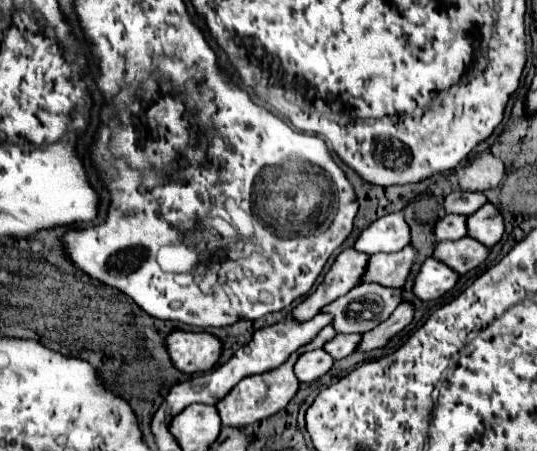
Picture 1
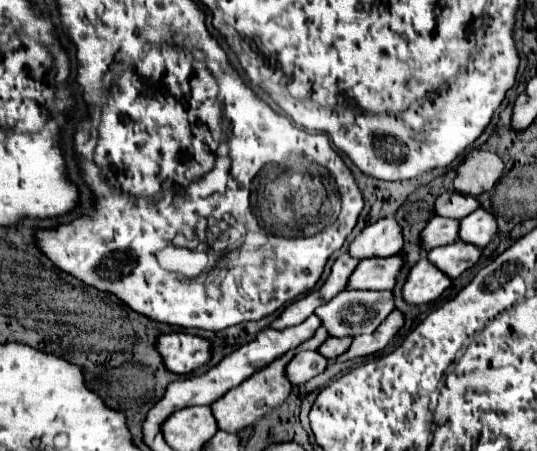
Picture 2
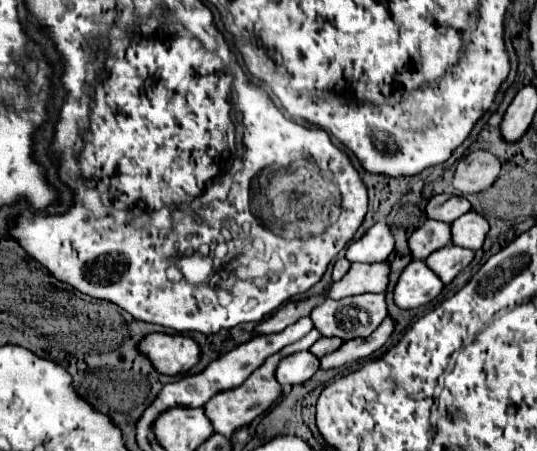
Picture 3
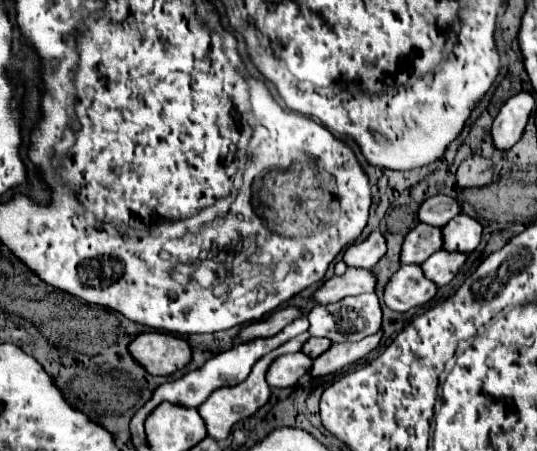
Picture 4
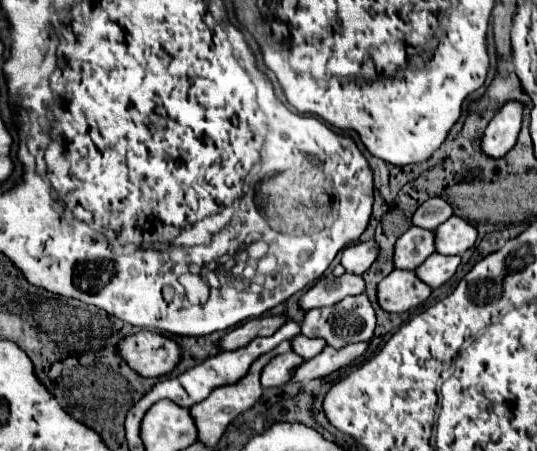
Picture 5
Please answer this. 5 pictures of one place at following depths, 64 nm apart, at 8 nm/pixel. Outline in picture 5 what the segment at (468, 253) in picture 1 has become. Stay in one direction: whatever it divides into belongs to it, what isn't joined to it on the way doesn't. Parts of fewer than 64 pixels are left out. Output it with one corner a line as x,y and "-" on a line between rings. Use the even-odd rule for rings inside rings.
432,254
420,268
416,268
416,276
428,284
430,288
442,286
446,280
450,280
460,264
460,256
442,256
442,254

